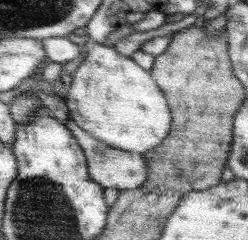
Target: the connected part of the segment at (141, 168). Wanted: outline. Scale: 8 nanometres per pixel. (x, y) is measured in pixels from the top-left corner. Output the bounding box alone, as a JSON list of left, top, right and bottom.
[66,119,149,191]

